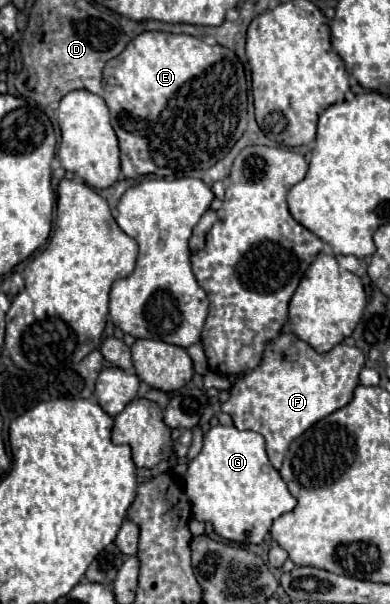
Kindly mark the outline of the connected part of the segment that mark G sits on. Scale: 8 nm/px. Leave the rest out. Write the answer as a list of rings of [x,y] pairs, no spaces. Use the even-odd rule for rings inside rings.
[[[223,425],[211,427],[205,433],[201,453],[193,461],[189,461],[185,475],[185,491],[191,499],[193,519],[213,523],[217,535],[237,543],[261,543],[267,531],[271,529],[273,519],[277,519],[287,511],[293,511],[297,503],[293,495],[287,491],[287,485],[283,483],[281,475],[269,465],[265,453],[265,439],[255,431],[239,431],[235,427],[223,427]]]

